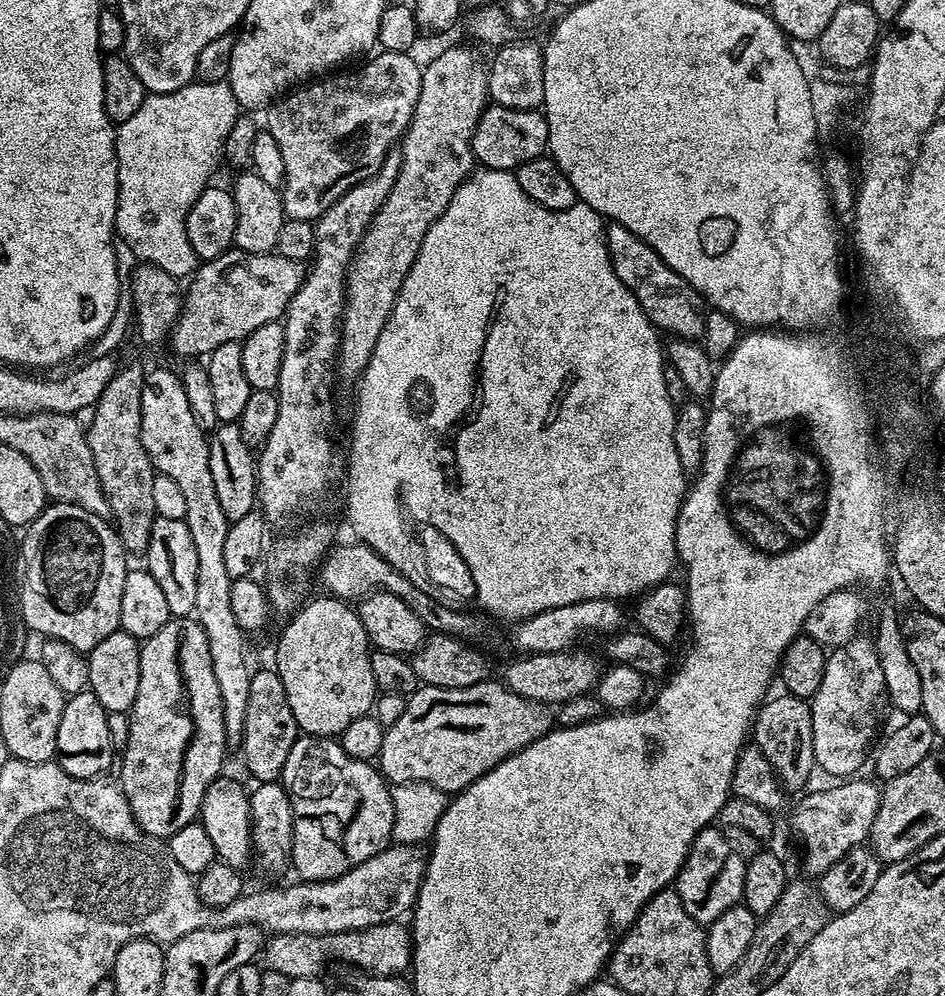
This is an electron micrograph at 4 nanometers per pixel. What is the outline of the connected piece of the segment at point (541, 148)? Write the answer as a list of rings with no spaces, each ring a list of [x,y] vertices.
[[[492,104],[485,108],[472,139],[472,154],[485,169],[515,170],[548,152],[548,117],[530,108],[507,108]]]

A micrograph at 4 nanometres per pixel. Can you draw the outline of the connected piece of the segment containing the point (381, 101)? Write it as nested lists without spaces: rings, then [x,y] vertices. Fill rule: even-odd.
[[[381,51],[379,55],[373,55],[367,61],[368,70],[372,70],[372,84],[376,90],[372,96],[340,94],[336,98],[334,88],[318,86],[318,90],[312,92],[312,96],[316,94],[316,100],[312,100],[310,94],[302,96],[300,100],[288,96],[288,102],[278,100],[267,109],[266,131],[272,135],[274,142],[278,142],[278,150],[282,150],[282,199],[287,219],[315,222],[323,212],[330,210],[330,206],[334,206],[334,202],[338,202],[338,198],[342,198],[342,190],[346,190],[346,186],[352,187],[356,178],[350,176],[354,174],[354,170],[346,170],[346,166],[350,168],[352,164],[350,160],[348,164],[346,160],[342,160],[342,154],[338,154],[340,148],[336,148],[336,140],[342,134],[354,130],[358,122],[370,122],[370,136],[364,146],[364,181],[366,174],[375,175],[380,169],[378,162],[384,161],[388,151],[408,131],[408,125],[412,123],[412,115],[418,106],[421,65],[416,65],[415,55],[406,52]]]

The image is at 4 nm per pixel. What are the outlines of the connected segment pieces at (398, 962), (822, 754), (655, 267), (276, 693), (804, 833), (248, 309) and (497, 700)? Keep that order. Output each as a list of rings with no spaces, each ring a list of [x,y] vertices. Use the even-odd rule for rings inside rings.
[[[393,922],[390,924],[379,924],[363,928],[357,932],[339,932],[329,936],[311,936],[310,934],[276,934],[265,943],[262,949],[262,960],[268,968],[278,970],[280,974],[286,974],[289,980],[297,980],[303,976],[320,976],[323,966],[327,960],[341,960],[344,964],[353,964],[356,970],[369,976],[399,976],[409,971],[412,963],[412,933],[403,923]]]
[[[857,634],[841,648],[831,649],[827,657],[822,686],[818,686],[818,694],[810,701],[815,767],[836,776],[832,778],[848,778],[859,773],[856,771],[864,764],[864,751],[868,747],[869,751],[877,739],[880,703],[886,700],[882,666],[876,656],[875,643],[864,634]]]
[[[609,223],[606,231],[608,253],[612,259],[614,274],[618,274],[618,278],[622,278],[622,282],[634,294],[646,318],[661,333],[668,332],[669,337],[699,341],[704,334],[706,315],[706,301],[700,292],[694,290],[694,286],[690,286],[690,282],[686,282],[682,274],[673,270],[649,244],[642,242],[642,238],[626,230],[626,226]]]
[[[275,670],[251,673],[250,699],[246,702],[246,730],[244,731],[244,764],[256,782],[276,782],[284,775],[290,746],[298,739],[296,719],[290,710],[282,678]]]
[[[848,778],[833,783],[836,784],[833,788],[824,788],[821,792],[799,797],[800,805],[792,816],[792,824],[804,843],[804,868],[809,872],[809,877],[818,878],[830,866],[834,866],[842,854],[851,848],[861,847],[868,840],[872,823],[878,814],[881,789],[871,779],[856,779],[860,778]]]
[[[229,250],[223,252],[218,258],[213,260],[205,260],[196,269],[194,275],[191,277],[190,282],[192,285],[187,285],[186,291],[182,296],[182,303],[180,305],[180,317],[176,320],[176,325],[172,327],[170,333],[170,345],[180,356],[188,356],[192,358],[204,358],[207,357],[208,353],[218,350],[218,346],[222,346],[226,342],[240,342],[243,341],[245,336],[249,336],[254,330],[258,330],[258,326],[266,326],[266,322],[274,322],[275,320],[280,320],[281,317],[287,313],[288,304],[294,298],[294,294],[302,286],[304,277],[306,275],[306,268],[304,264],[299,264],[298,262],[290,262],[290,258],[282,258],[277,256],[272,252],[241,252],[239,250]]]
[[[492,678],[465,688],[420,686],[407,701],[402,718],[384,733],[378,767],[393,785],[429,783],[447,794],[463,792],[501,760],[547,734],[554,724],[545,705],[514,694],[507,684],[495,684]]]

